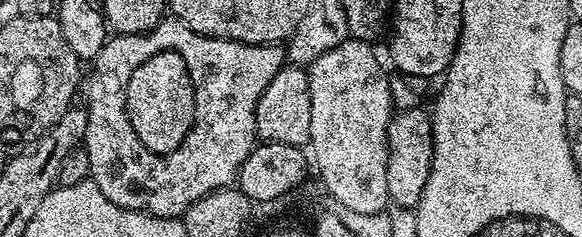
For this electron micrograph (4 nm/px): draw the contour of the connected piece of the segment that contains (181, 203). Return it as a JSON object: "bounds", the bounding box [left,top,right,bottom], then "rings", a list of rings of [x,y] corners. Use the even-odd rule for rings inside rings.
{"bounds":[84,17,288,219],"rings":[[[164,17],[150,31],[139,35],[124,35],[117,40],[115,51],[102,50],[93,64],[94,72],[84,83],[86,103],[84,110],[88,117],[84,146],[88,153],[90,178],[112,201],[129,211],[144,211],[147,215],[159,215],[161,219],[185,216],[186,211],[196,201],[211,195],[222,187],[229,187],[238,178],[238,170],[246,158],[254,152],[256,146],[256,105],[272,77],[287,66],[288,51],[282,43],[237,43],[231,39],[217,39],[196,33],[184,21],[173,17]],[[161,51],[175,51],[184,59],[191,74],[192,89],[195,90],[194,123],[183,143],[167,155],[150,152],[136,137],[132,125],[126,119],[125,87],[132,71],[144,61]]]}

